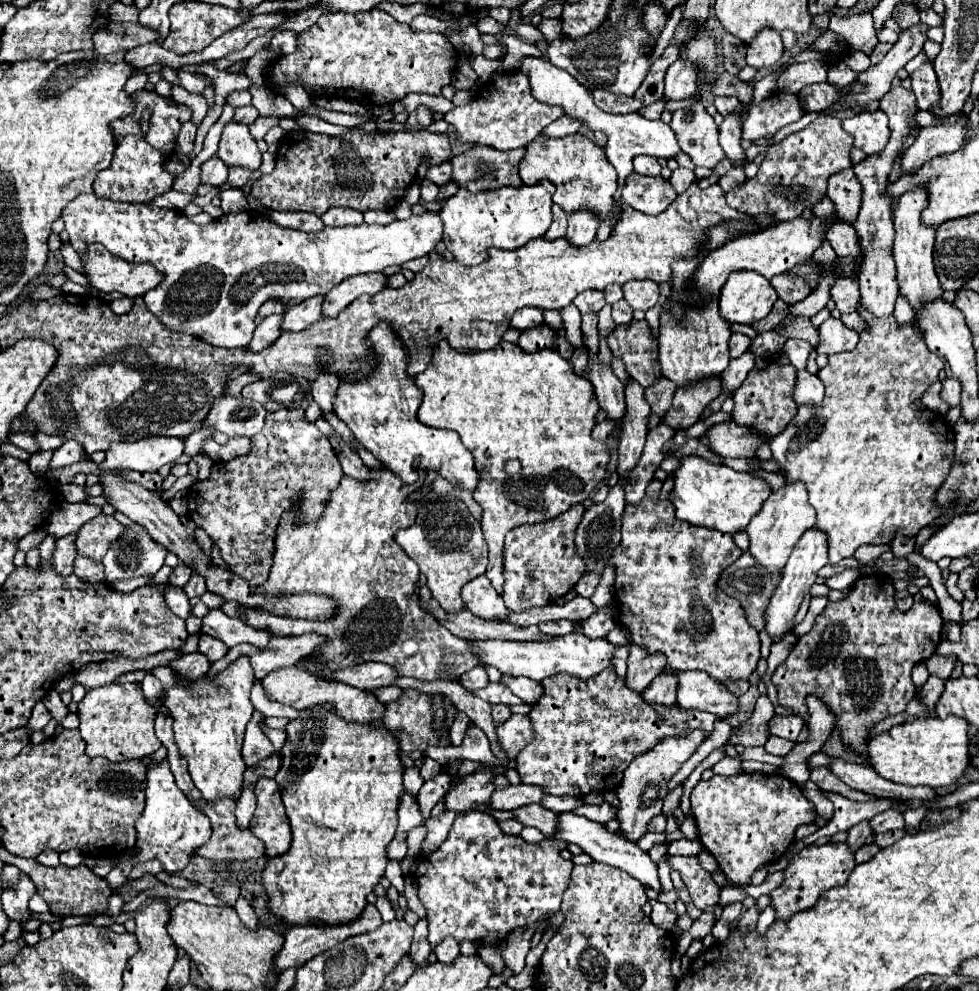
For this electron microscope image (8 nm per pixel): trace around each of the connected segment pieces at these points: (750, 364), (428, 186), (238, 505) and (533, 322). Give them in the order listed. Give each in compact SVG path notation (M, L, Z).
M746 350L740 358L730 360L726 372L722 372L722 382L724 382L724 390L736 390L744 378L748 376L748 372L754 368L754 352Z
M420 180L420 198L424 202L434 202L436 196L438 196L438 192L440 192L440 188L436 184L432 184L428 180Z
M280 408L278 412L266 414L266 424L258 436L252 438L252 448L246 456L238 456L230 462L214 462L210 478L196 482L188 490L188 514L198 528L202 528L212 542L220 548L224 562L232 572L248 580L252 588L268 580L274 554L274 536L282 512L290 510L296 504L298 492L302 492L302 512L322 512L328 494L338 486L342 470L328 438L304 418L302 408Z
M520 308L514 316L512 316L512 322L510 326L512 328L518 328L520 332L526 330L526 328L534 328L538 324L544 322L544 314L540 308Z

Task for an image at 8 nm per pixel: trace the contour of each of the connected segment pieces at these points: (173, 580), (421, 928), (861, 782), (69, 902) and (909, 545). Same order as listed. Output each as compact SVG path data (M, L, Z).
M180 564L180 566L176 566L176 568L172 570L172 574L170 574L170 584L182 586L182 584L186 584L186 580L190 580L190 576L192 576L190 568L186 568L184 564Z
M426 918L418 920L418 924L414 926L414 940L412 940L410 952L412 952L412 958L418 964L418 968L426 964L426 958L432 952L430 942L428 942L428 920Z
M832 758L830 770L850 788L880 796L880 798L898 798L898 800L936 798L936 792L932 788L910 788L910 786L900 786L900 784L890 784L888 780L882 780L870 766L844 762L840 758Z
M58 864L54 868L48 868L48 872L42 876L42 888L36 886L36 892L48 902L52 914L56 916L98 916L104 914L108 908L108 898L114 892L110 884L96 876L86 866L68 868L64 864Z
M896 534L892 538L892 544L890 544L890 550L896 558L904 558L906 554L914 552L914 538L906 538L902 534Z

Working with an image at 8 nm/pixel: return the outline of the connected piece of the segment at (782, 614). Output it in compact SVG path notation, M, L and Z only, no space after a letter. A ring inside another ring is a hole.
M810 528L810 530L806 530L806 532L802 534L802 538L798 540L798 544L794 546L794 550L792 550L792 554L790 554L786 566L784 566L782 582L780 582L780 586L776 588L776 592L774 592L772 600L770 600L770 606L768 606L768 610L766 610L766 632L768 632L770 636L784 634L784 632L790 628L790 624L792 624L792 620L794 620L794 616L796 616L796 612L798 612L798 608L800 608L800 604L802 604L802 600L804 600L804 596L808 594L810 586L812 586L814 580L816 580L816 572L818 572L824 564L828 564L826 534L824 534L822 530Z

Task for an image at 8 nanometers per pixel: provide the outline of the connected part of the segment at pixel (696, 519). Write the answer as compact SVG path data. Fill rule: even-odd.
M688 456L680 460L680 468L674 472L674 506L676 516L696 526L716 528L726 534L746 530L748 522L762 508L772 488L756 474L736 472L724 464L714 464L698 456Z

